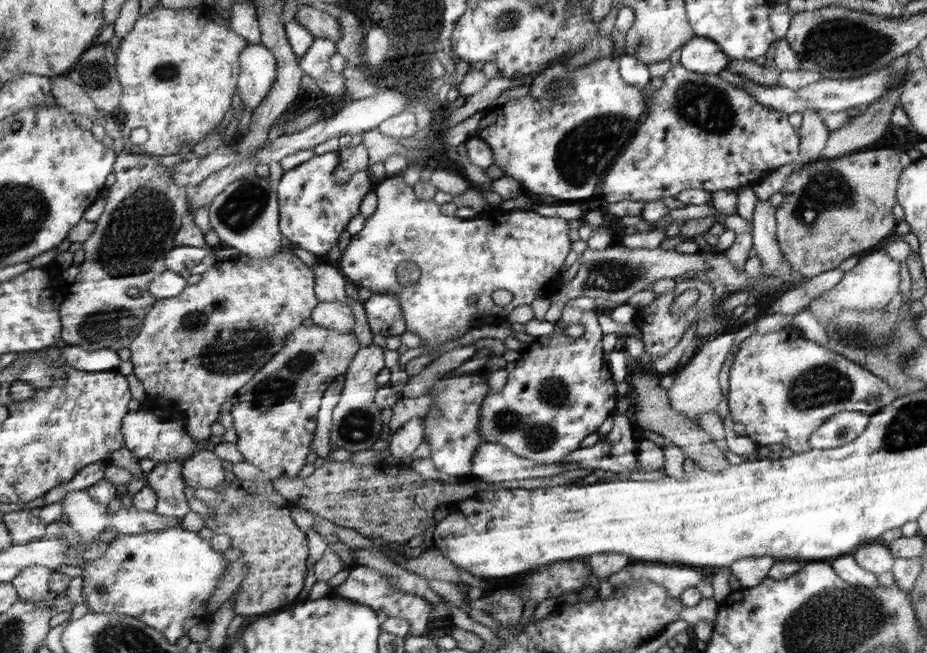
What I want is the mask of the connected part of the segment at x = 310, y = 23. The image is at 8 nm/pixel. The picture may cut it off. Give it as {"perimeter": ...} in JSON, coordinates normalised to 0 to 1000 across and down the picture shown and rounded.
{"perimeter":[[[324,6],[317,31],[325,34],[326,40],[343,58],[358,60],[361,64],[368,60],[368,40],[365,29],[347,15],[347,11]]]}

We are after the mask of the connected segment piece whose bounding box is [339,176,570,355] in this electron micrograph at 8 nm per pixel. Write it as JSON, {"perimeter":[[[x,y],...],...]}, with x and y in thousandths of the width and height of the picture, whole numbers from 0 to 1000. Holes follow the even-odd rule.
{"perimeter":[[[431,270],[422,271],[415,274],[413,279],[408,282],[407,291],[405,292],[408,302],[408,319],[406,325],[394,335],[393,349],[382,358],[378,368],[378,374],[373,377],[369,392],[367,392],[367,407],[369,409],[369,418],[372,421],[374,429],[384,435],[387,441],[396,441],[400,450],[422,450],[428,456],[434,473],[434,482],[436,482],[436,495],[438,495],[439,507],[450,511],[454,521],[454,530],[458,533],[460,542],[467,542],[469,533],[472,533],[476,527],[485,524],[491,518],[498,516],[507,504],[516,504],[523,501],[524,496],[531,498],[535,487],[539,484],[548,484],[548,478],[552,478],[557,469],[561,466],[574,466],[579,456],[591,456],[594,458],[598,447],[602,447],[602,438],[606,432],[606,423],[604,423],[604,407],[608,404],[613,386],[615,386],[615,364],[613,364],[613,340],[608,334],[590,334],[589,331],[583,331],[578,325],[565,325],[565,322],[554,320],[551,325],[559,325],[554,328],[552,334],[559,334],[559,343],[552,337],[552,346],[550,343],[542,343],[542,346],[535,346],[533,340],[524,337],[524,328],[516,329],[509,335],[498,335],[492,331],[481,329],[476,323],[476,315],[472,315],[467,306],[451,306],[447,291],[442,288],[440,282],[436,282],[437,276],[434,276]],[[434,401],[444,401],[450,406],[454,413],[454,421],[451,430],[444,430],[444,436],[434,436],[428,420],[428,412],[431,410]],[[534,444],[548,444],[552,447],[553,458],[548,469],[537,469],[531,458],[531,447]],[[512,450],[516,456],[513,464],[505,464],[505,456]]]}

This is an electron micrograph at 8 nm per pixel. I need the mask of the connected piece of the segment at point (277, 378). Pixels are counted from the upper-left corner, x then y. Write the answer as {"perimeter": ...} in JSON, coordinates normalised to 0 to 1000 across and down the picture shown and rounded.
{"perimeter":[[[326,499],[309,516],[307,528],[305,534],[297,542],[277,571],[270,580],[268,590],[263,590],[256,606],[251,609],[251,620],[249,623],[249,636],[251,637],[251,654],[255,657],[257,666],[257,675],[254,685],[257,692],[261,695],[264,708],[277,714],[284,723],[284,726],[291,735],[300,730],[311,730],[317,732],[321,730],[321,723],[324,717],[330,711],[330,695],[334,692],[334,678],[339,671],[339,658],[341,658],[341,631],[343,631],[343,622],[345,622],[345,613],[347,613],[347,603],[358,583],[366,573],[371,573],[374,570],[378,557],[381,554],[381,548],[385,545],[385,541],[389,536],[389,525],[382,508],[372,508],[371,511],[365,505],[356,505],[351,501],[345,499]]]}

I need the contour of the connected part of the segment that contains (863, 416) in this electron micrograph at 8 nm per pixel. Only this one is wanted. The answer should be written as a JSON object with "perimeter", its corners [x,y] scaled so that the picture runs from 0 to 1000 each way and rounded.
{"perimeter":[[[910,629],[899,634],[873,671],[880,689],[904,688],[905,683],[923,674],[936,655],[939,636],[930,629]]]}

